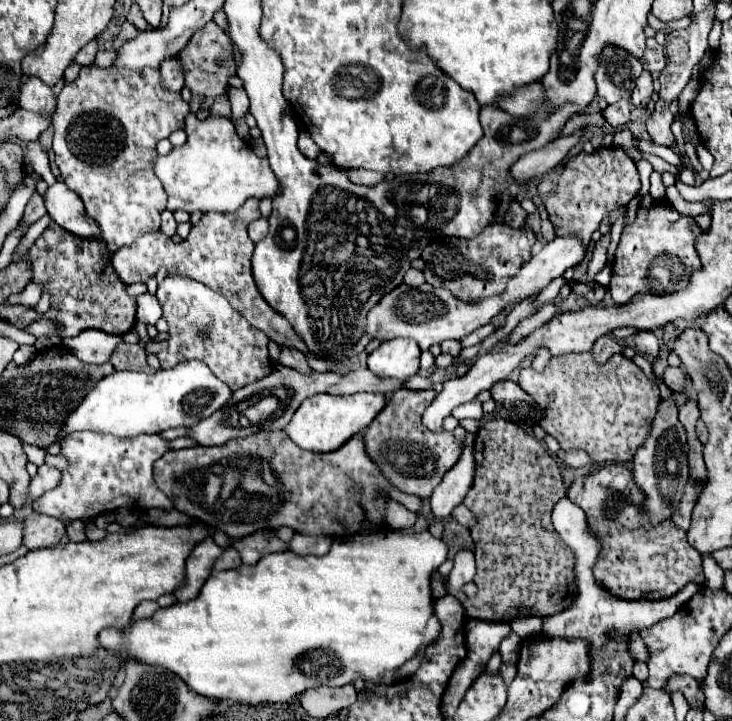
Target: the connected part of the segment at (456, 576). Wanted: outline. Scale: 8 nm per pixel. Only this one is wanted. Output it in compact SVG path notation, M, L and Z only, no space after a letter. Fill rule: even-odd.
M457 552L453 560L453 570L449 572L447 584L451 590L461 590L467 582L475 578L475 558L473 552Z

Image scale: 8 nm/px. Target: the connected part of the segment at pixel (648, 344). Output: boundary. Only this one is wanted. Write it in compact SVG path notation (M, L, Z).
M637 332L633 336L633 350L637 354L643 354L643 356L657 356L659 352L659 344L657 344L657 336L653 332Z

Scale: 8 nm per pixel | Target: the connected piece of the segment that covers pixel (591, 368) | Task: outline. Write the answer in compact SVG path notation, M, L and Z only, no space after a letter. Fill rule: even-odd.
M589 352L553 356L543 372L537 372L535 368L523 368L519 386L539 404L539 408L543 408L543 418L539 424L559 442L561 450L585 450L595 462L629 462L649 436L649 426L661 402L659 388L653 386L643 370L623 354L615 354L605 364L595 364Z

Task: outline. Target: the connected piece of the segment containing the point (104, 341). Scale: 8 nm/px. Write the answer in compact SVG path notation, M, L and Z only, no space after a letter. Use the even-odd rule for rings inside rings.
M85 330L73 338L63 338L63 346L85 364L107 362L119 342L119 336L111 336L101 330Z

